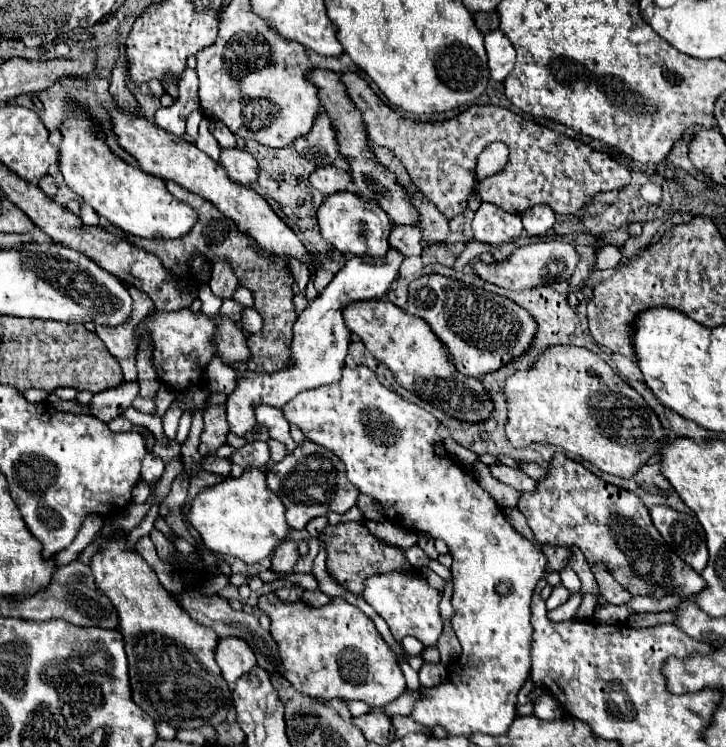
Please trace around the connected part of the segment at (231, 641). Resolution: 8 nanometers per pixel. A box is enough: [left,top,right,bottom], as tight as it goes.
[216,637,256,692]

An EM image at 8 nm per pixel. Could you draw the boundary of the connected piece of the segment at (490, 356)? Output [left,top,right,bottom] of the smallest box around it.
[406,275,538,377]

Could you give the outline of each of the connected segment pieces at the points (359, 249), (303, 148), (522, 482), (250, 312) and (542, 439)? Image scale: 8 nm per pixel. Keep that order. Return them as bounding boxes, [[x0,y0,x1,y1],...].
[[318,193,392,257],[294,111,338,167],[490,465,536,493],[242,309,263,333],[506,347,664,479]]

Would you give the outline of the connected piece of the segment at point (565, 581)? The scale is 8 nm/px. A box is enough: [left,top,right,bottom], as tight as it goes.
[560,565,581,594]

